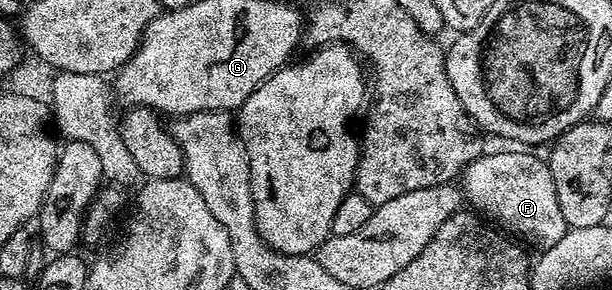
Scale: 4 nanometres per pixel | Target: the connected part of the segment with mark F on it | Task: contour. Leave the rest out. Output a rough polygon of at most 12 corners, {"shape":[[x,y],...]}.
{"shape":[[488,151],[462,193],[489,222],[540,247],[568,224],[547,160]]}

